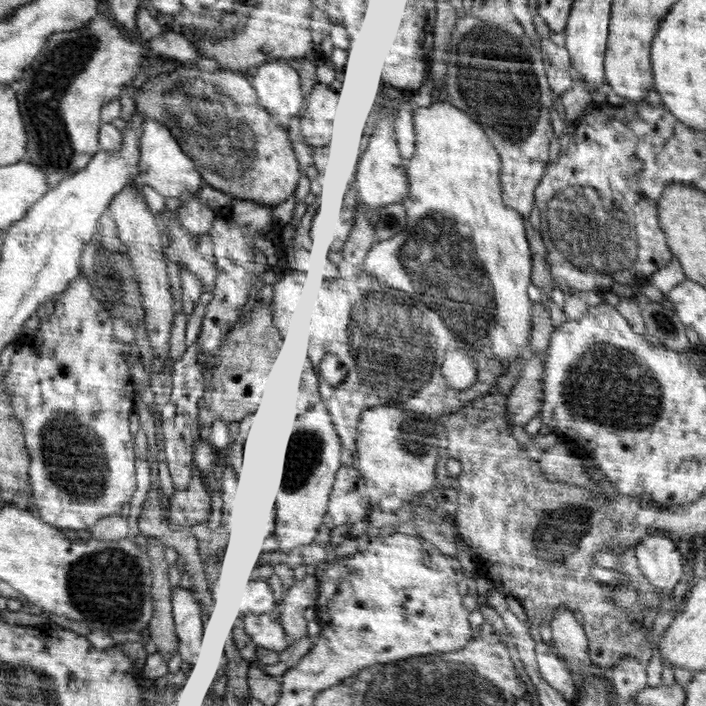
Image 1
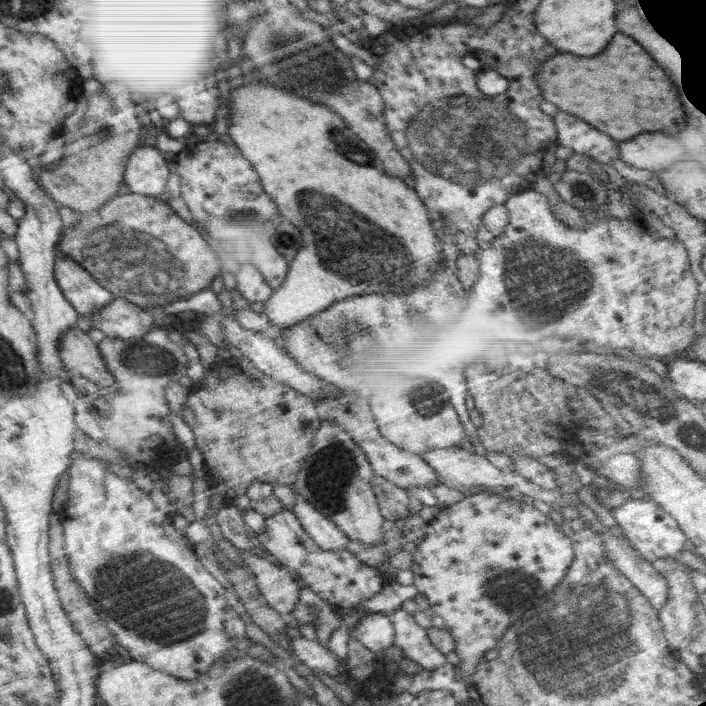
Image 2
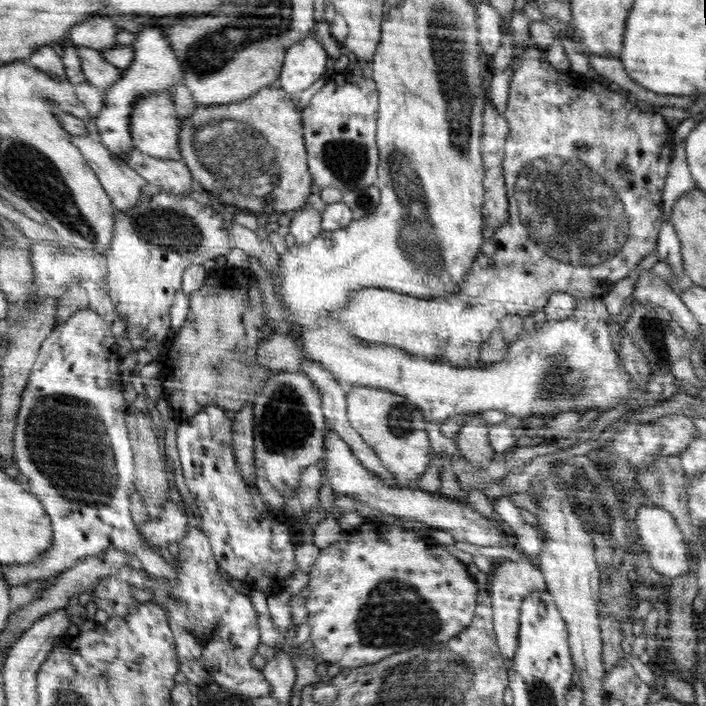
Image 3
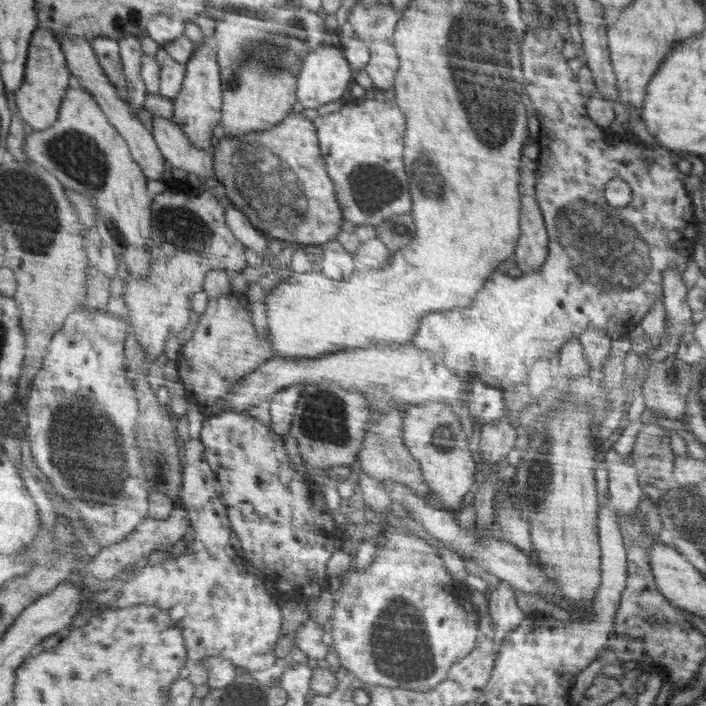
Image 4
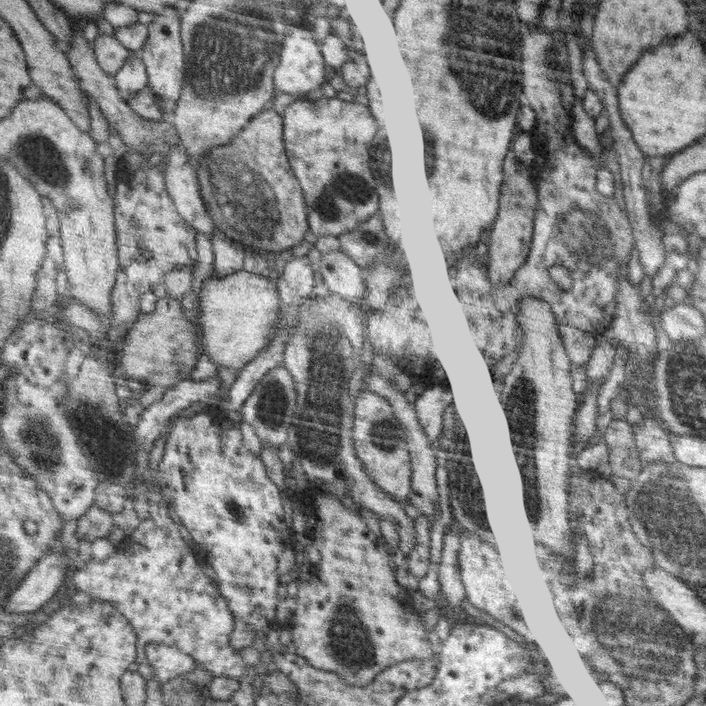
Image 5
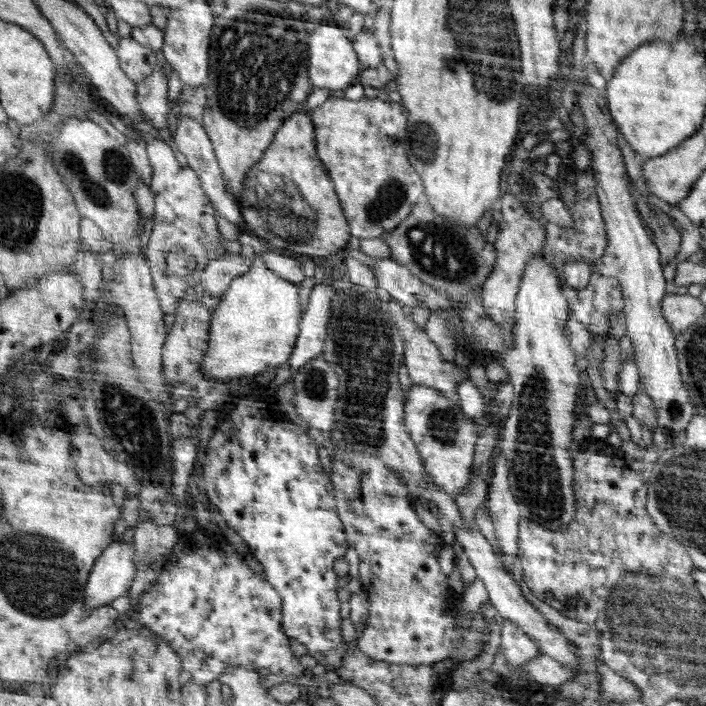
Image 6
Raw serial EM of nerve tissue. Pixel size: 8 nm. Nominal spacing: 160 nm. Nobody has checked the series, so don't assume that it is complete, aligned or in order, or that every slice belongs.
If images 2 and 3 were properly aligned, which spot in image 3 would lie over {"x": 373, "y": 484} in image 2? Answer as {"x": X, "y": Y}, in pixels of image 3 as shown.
{"x": 307, "y": 472}

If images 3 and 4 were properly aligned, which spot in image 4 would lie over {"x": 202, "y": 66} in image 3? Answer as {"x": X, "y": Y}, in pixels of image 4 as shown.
{"x": 235, "y": 75}

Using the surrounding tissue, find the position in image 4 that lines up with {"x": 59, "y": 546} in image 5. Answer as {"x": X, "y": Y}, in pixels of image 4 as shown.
{"x": 105, "y": 558}

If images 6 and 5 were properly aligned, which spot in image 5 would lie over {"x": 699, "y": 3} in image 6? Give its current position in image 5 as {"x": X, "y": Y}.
{"x": 702, "y": 12}

